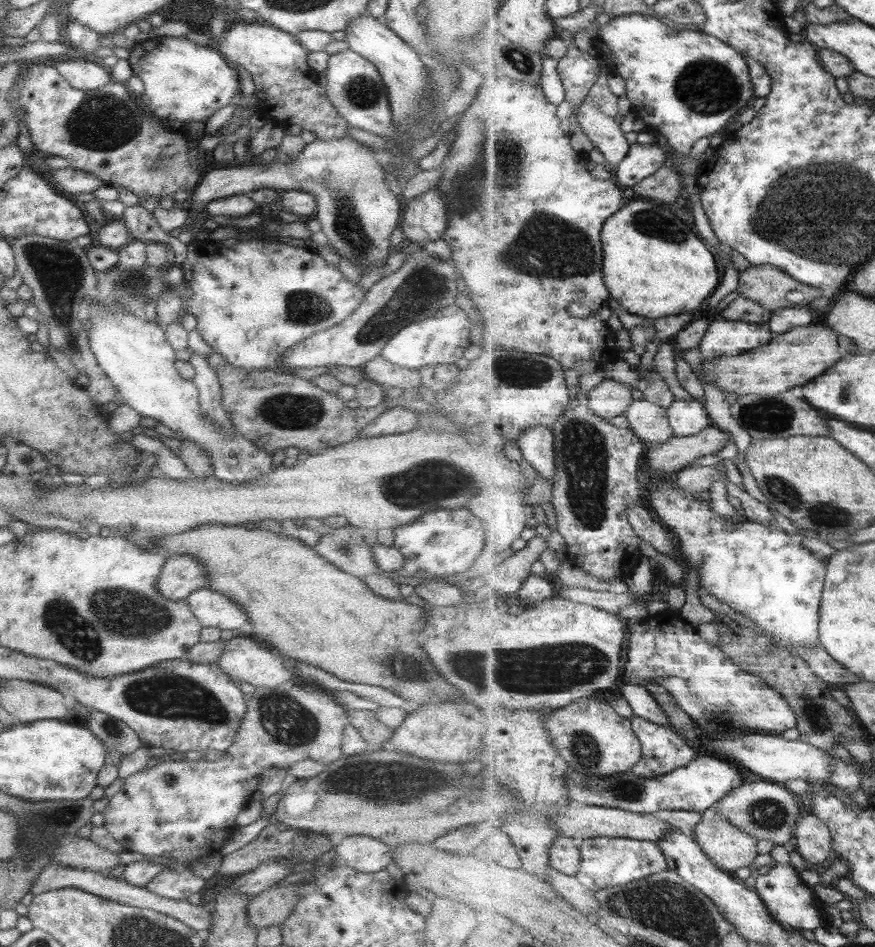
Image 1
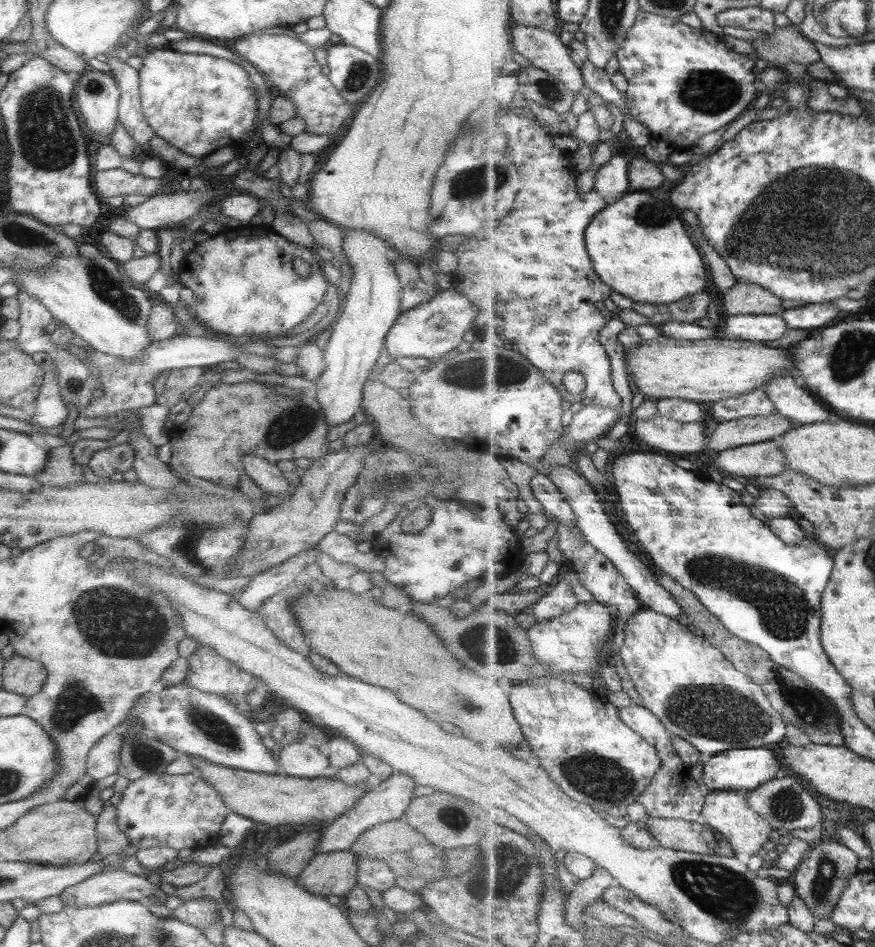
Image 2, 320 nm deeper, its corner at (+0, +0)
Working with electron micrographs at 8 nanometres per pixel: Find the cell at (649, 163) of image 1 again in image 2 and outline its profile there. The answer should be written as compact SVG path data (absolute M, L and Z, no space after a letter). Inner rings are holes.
M615 156L606 162L595 176L595 191L611 200L619 198L629 190L629 159Z

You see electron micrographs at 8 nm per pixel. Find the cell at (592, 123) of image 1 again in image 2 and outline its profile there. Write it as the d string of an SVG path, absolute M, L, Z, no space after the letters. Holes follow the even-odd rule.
M515 21L511 34L514 40L514 61L523 61L547 70L547 72L560 78L576 95L579 94L579 90L583 90L583 87L586 86L581 67L571 60L568 44L561 42L559 31L549 32L536 26L525 26Z

